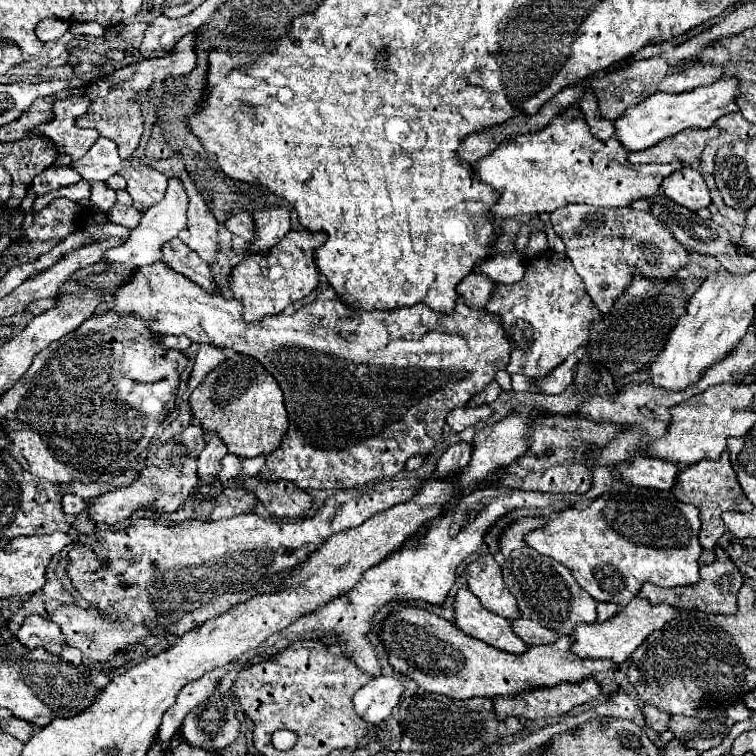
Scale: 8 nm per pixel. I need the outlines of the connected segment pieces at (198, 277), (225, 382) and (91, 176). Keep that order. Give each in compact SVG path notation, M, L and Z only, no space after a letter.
M176 238L174 242L164 244L162 252L164 252L164 262L172 270L184 274L186 278L190 278L192 282L196 282L206 292L218 292L216 282L214 282L214 274L208 268L208 264L202 262L198 258L198 254L192 252L188 246L184 246L184 242L180 238Z
M232 354L206 376L190 396L190 412L204 430L222 438L230 454L240 458L274 452L288 428L288 414L280 386L258 360L242 354Z
M98 138L82 160L70 164L84 180L106 180L120 174L120 166L124 166L124 160L120 160L116 144L108 138Z

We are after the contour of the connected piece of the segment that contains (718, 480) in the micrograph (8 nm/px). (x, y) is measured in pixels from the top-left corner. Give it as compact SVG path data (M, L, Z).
M726 452L718 460L702 460L702 462L696 462L692 466L688 466L686 470L682 470L678 480L676 480L676 486L672 488L672 492L680 502L694 504L700 510L700 520L702 520L700 544L704 548L704 552L700 556L700 564L710 564L714 560L714 546L726 530L726 526L722 522L722 512L726 512L726 510L750 512L752 510L752 502L744 496L744 492L738 484L736 472L730 464L730 458L728 458Z

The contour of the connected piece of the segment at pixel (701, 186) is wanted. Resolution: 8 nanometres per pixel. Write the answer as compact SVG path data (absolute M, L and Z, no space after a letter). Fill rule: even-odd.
M684 166L676 174L664 178L662 190L670 200L692 212L700 208L708 208L710 204L710 192L706 188L702 174L690 166Z

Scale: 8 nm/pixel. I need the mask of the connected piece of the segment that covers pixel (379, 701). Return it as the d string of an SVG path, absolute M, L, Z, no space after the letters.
M378 676L354 694L354 708L368 724L386 720L404 694L404 682L396 676Z

